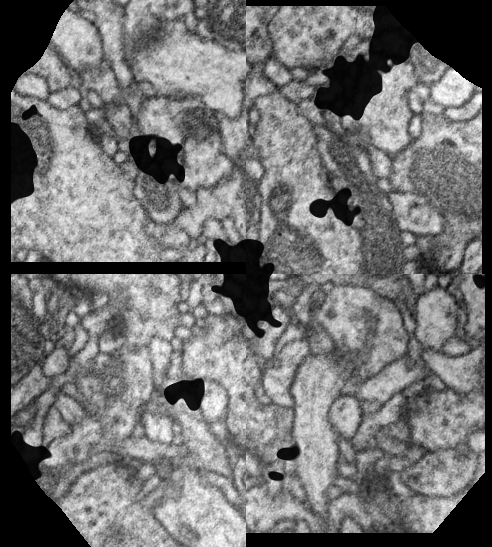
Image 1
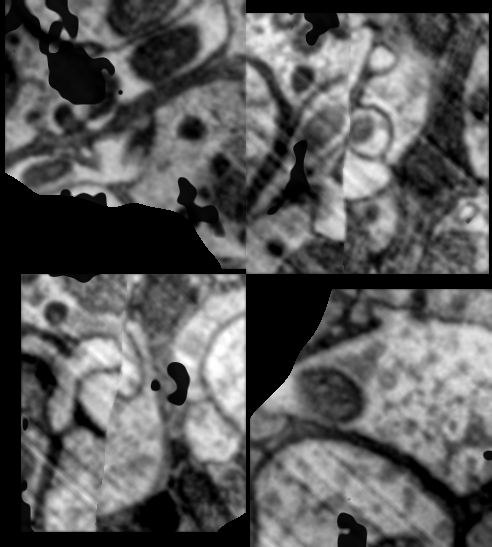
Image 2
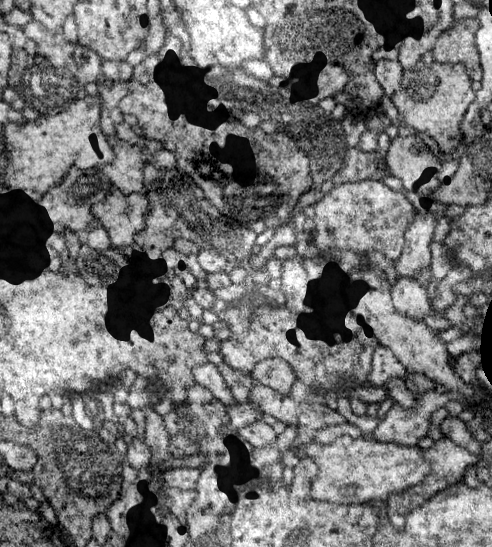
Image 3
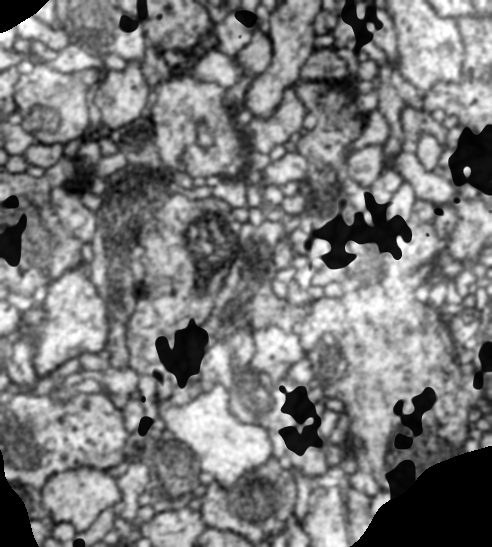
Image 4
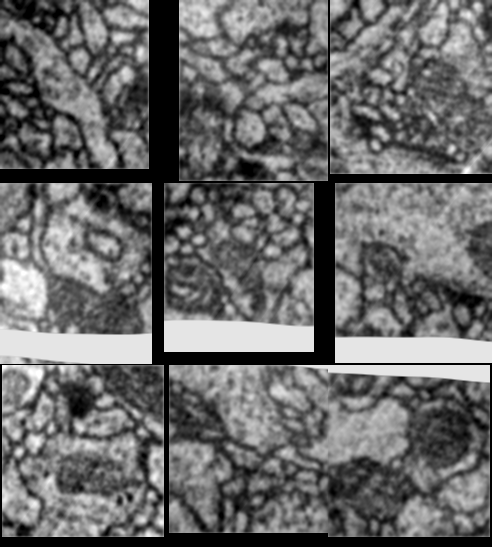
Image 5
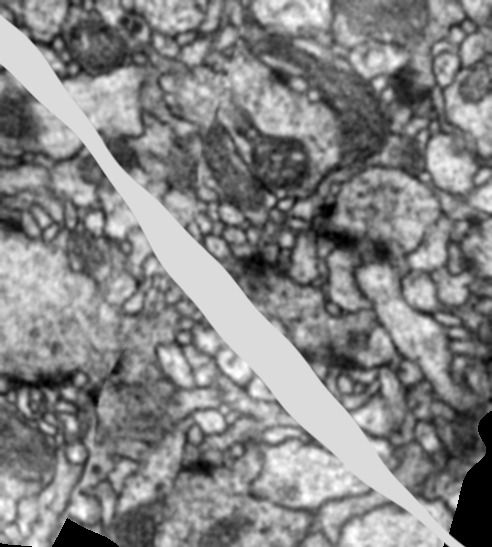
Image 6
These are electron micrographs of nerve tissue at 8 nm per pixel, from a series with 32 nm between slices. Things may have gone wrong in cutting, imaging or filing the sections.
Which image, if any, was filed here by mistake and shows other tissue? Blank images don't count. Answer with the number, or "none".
2

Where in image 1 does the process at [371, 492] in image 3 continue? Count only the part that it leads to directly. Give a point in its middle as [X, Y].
[193, 514]

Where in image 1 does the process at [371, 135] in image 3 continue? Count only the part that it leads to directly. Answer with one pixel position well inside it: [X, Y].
[416, 276]

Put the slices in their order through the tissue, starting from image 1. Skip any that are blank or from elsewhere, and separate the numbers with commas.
1, 3, 6, 4, 5

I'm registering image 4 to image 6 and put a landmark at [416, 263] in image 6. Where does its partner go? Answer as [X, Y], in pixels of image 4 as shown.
[228, 75]

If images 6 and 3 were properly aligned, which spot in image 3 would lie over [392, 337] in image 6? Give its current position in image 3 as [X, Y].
[392, 352]

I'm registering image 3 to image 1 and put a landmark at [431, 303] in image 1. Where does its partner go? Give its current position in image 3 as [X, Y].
[397, 155]

